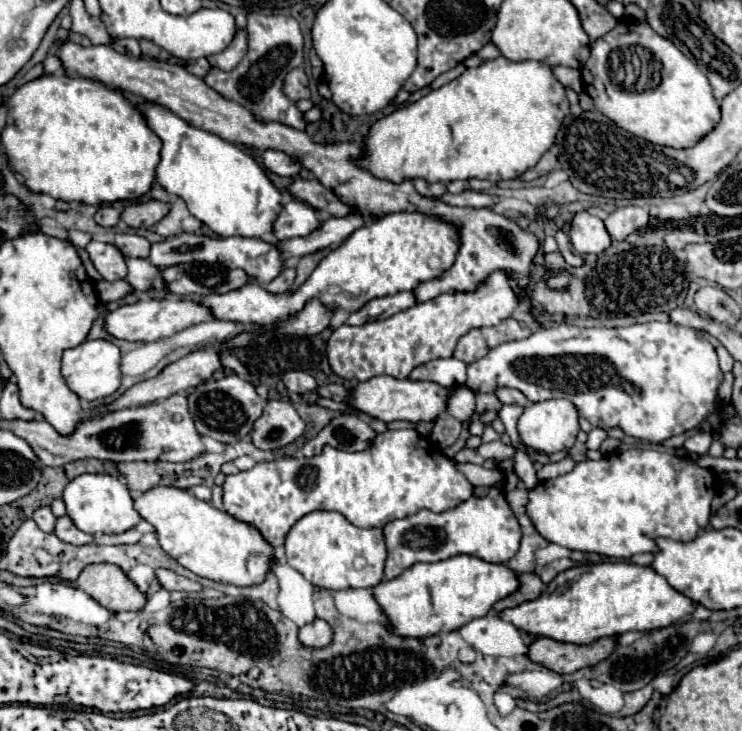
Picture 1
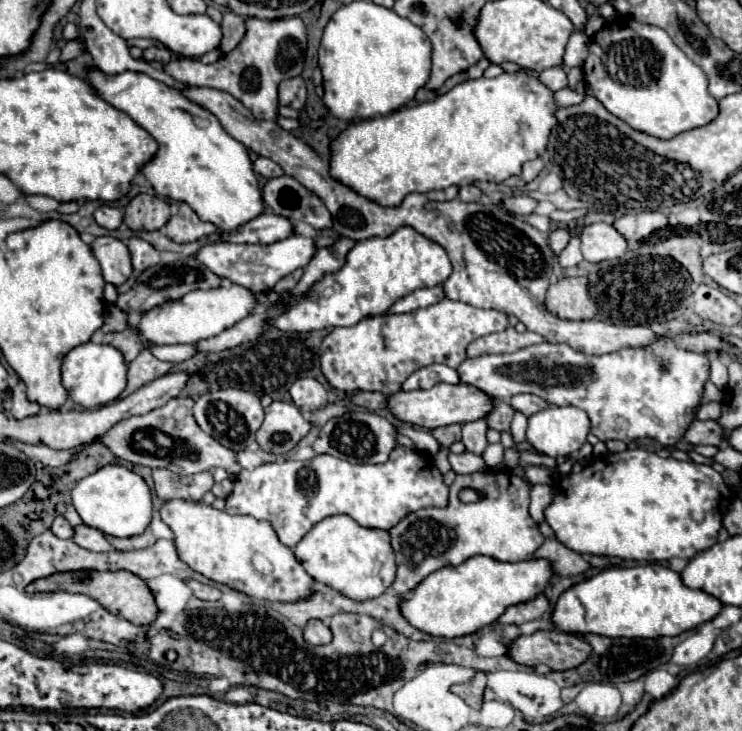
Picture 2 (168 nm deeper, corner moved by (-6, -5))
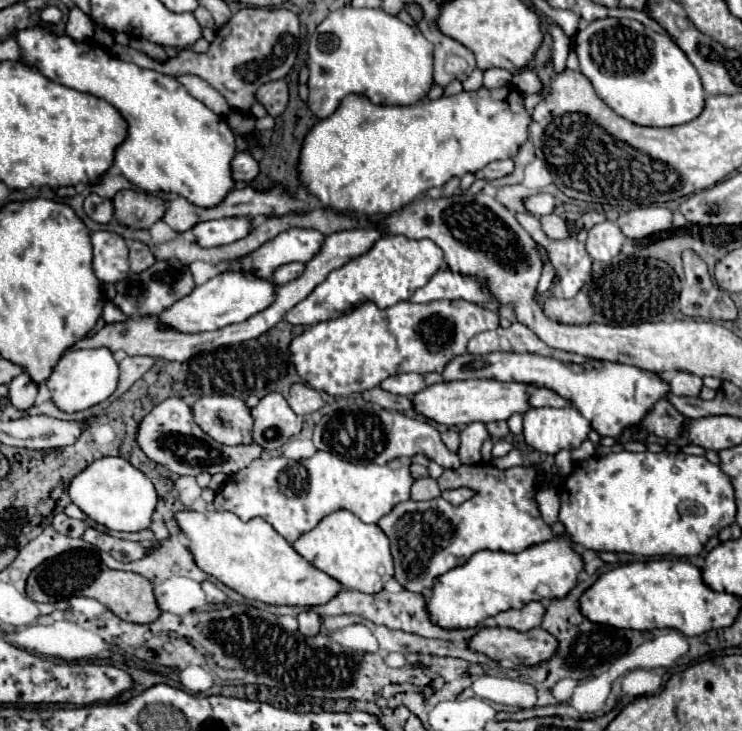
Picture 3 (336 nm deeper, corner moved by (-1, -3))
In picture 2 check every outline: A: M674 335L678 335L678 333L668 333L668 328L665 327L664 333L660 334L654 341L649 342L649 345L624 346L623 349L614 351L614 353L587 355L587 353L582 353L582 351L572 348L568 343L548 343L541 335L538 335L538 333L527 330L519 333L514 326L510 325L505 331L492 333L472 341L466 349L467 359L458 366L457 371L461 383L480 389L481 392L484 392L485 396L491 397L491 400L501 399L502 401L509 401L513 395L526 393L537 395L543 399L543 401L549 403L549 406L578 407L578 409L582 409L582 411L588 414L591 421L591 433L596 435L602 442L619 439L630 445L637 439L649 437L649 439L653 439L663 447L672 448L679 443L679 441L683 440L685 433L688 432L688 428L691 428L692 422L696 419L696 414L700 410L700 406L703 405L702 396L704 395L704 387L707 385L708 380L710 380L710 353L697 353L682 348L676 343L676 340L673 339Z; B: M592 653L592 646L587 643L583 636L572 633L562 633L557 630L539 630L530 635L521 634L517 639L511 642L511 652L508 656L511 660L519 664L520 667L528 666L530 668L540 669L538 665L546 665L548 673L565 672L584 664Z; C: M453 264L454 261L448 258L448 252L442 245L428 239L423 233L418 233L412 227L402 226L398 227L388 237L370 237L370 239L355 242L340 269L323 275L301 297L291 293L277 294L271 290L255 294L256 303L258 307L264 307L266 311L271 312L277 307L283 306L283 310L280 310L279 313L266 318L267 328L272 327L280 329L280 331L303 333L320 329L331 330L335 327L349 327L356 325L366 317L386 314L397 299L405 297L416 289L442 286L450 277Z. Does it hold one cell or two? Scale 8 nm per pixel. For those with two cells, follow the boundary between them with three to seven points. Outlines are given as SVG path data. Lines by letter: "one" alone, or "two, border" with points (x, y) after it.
A: two, border (544, 341), (529, 344), (512, 352), (488, 353), (467, 358)
B: one
C: one

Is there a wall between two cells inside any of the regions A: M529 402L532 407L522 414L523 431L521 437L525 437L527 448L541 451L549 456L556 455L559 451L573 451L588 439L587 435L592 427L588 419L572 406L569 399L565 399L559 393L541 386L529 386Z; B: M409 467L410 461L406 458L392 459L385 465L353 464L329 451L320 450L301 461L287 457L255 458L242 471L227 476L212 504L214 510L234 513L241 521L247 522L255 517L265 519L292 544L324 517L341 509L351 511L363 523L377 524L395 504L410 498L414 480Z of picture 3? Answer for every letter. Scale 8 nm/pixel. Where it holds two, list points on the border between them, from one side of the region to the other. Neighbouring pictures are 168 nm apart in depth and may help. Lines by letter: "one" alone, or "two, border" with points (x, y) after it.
A: two, border (532, 406), (552, 406), (571, 406)
B: one

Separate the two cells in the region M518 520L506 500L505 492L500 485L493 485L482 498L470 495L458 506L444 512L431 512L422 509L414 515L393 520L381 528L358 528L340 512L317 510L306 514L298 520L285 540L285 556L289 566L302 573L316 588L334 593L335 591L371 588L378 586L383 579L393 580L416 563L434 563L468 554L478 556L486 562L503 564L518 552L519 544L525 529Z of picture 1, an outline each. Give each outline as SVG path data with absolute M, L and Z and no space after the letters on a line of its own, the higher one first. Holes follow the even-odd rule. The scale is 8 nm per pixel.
M493 485L488 490L486 496L482 498L476 495L470 495L470 499L464 500L458 506L450 508L444 512L431 512L431 510L422 509L415 512L414 515L393 520L383 527L385 536L385 545L387 548L387 560L385 562L385 579L393 580L400 576L405 570L408 570L416 563L434 563L458 556L468 554L478 556L486 562L503 564L518 552L519 544L525 529L518 524L518 520L506 500L505 492L500 485Z
M317 510L298 520L285 540L289 566L302 573L316 588L335 591L371 588L385 579L387 548L381 528L358 528L340 512Z

